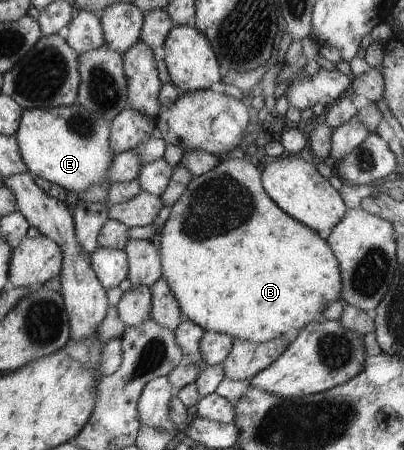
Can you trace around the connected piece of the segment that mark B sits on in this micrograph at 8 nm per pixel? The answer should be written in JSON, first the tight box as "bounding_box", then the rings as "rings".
{"bounding_box":[156,158,341,343],"rings":[[[226,158],[220,161],[211,171],[194,177],[191,183],[187,185],[185,193],[177,199],[172,205],[170,217],[162,225],[160,235],[156,239],[159,251],[161,253],[162,278],[167,281],[177,300],[180,310],[187,315],[188,319],[193,321],[206,332],[219,332],[233,337],[233,339],[244,339],[251,343],[263,343],[272,339],[296,334],[303,329],[307,323],[313,323],[316,316],[325,311],[325,307],[333,301],[339,301],[341,295],[341,269],[335,253],[326,239],[316,232],[303,225],[300,221],[287,215],[276,203],[265,193],[261,181],[261,171],[254,163],[247,159]]]}

